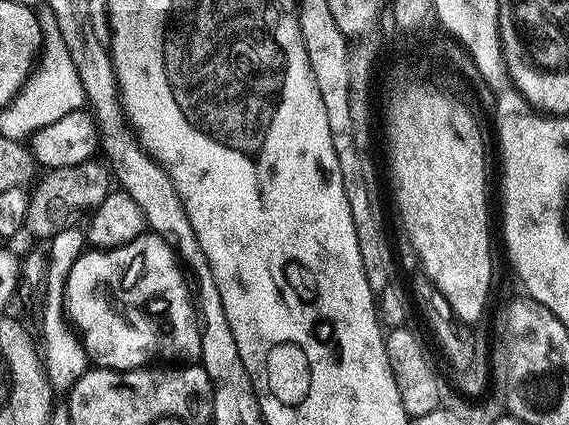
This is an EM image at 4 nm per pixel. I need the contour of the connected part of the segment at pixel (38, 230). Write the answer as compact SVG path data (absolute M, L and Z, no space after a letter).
M85 161L77 167L53 167L45 170L44 179L37 178L36 188L31 188L23 230L29 231L36 239L50 241L58 233L77 226L81 222L80 218L83 220L98 205L102 205L110 190L110 171L103 162L96 162Z

